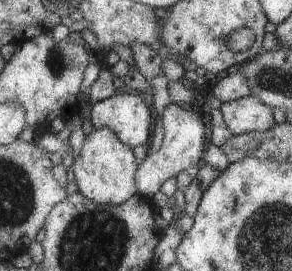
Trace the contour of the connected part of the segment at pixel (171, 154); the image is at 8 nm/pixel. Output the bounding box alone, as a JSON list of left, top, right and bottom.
[137,104,206,200]

